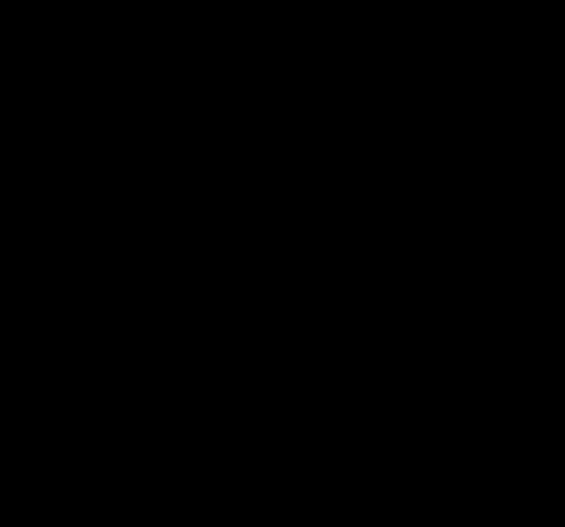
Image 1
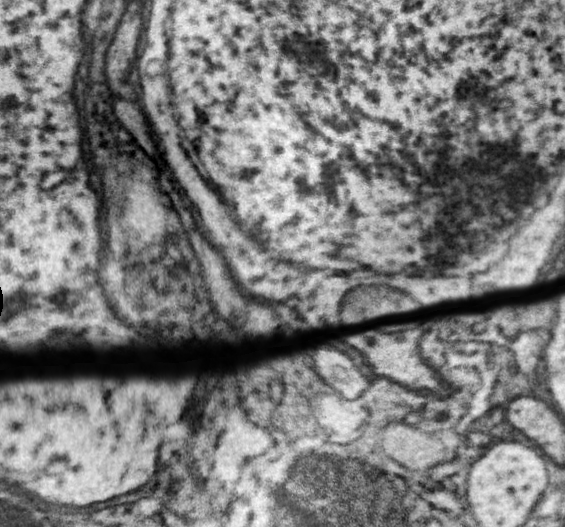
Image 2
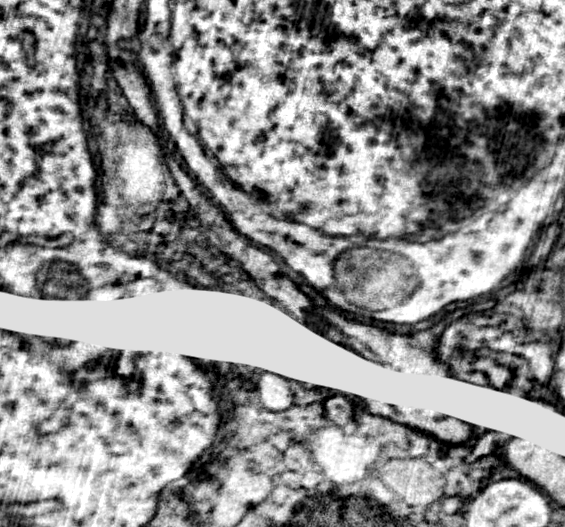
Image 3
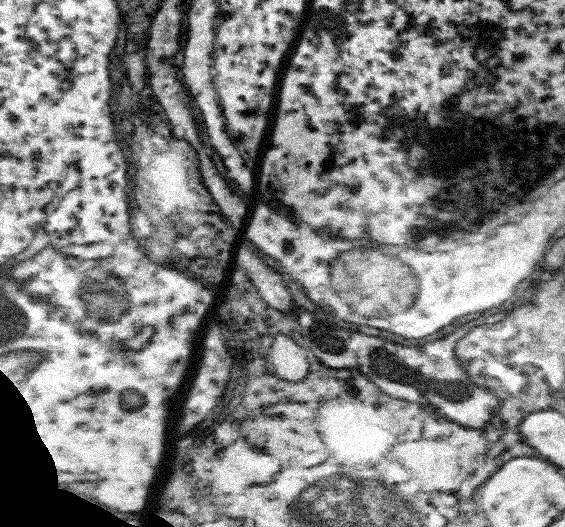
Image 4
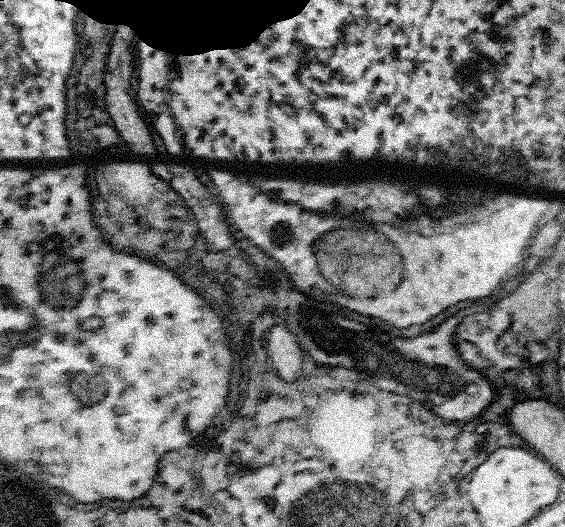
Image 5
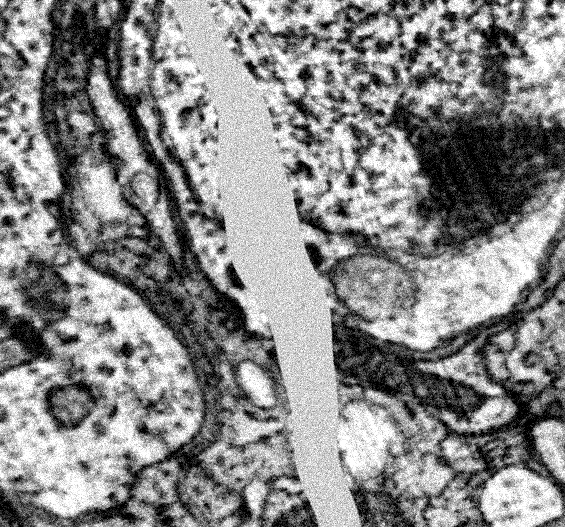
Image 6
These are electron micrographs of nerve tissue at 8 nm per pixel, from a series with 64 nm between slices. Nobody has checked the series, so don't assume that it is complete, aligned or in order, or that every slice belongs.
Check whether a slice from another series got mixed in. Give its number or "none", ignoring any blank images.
none

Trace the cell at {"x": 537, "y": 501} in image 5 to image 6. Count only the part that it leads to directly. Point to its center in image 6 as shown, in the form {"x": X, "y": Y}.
{"x": 514, "y": 502}

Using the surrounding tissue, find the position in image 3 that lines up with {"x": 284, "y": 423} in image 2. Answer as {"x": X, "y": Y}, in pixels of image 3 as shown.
{"x": 287, "y": 466}

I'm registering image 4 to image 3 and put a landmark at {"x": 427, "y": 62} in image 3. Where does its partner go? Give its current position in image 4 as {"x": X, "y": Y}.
{"x": 437, "y": 73}

